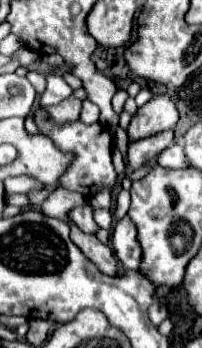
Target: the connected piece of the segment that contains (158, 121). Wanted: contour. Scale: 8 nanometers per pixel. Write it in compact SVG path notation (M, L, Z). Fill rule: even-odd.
M167 94L153 96L131 118L131 124L127 128L127 138L129 138L129 142L137 142L141 138L171 130L171 128L175 128L177 120L179 120L179 112L177 112L173 100Z

